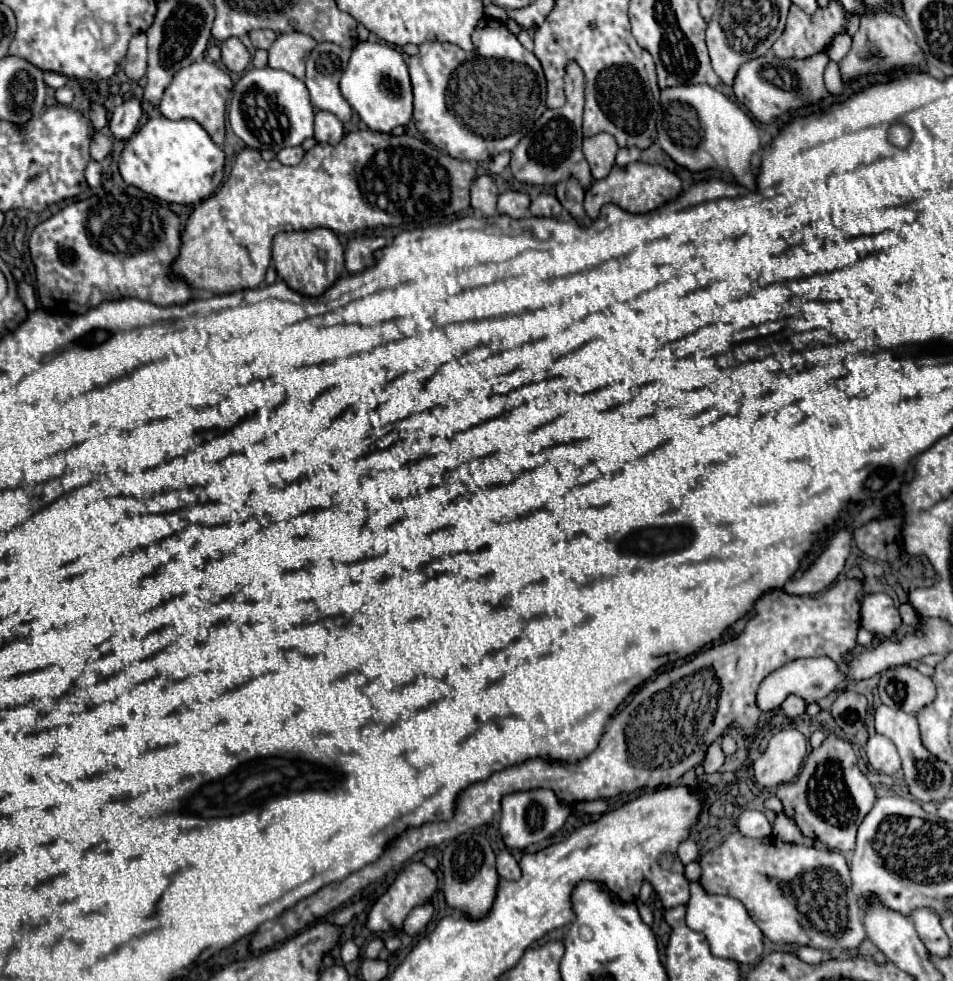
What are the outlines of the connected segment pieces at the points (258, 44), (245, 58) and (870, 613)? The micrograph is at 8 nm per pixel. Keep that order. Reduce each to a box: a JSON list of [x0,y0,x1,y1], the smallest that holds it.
[[250,30,276,50],[220,38,250,72],[860,594,902,638]]

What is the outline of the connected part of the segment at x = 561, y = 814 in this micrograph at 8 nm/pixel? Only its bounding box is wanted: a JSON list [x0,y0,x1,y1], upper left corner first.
[500,788,570,850]

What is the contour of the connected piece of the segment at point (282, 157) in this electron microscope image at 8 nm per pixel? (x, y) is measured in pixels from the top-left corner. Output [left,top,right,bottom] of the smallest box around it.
[278,146,304,166]

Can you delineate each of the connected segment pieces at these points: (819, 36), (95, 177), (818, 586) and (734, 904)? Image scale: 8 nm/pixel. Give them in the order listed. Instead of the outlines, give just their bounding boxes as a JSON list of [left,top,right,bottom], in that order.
[[772,2,846,58],[86,160,102,186],[790,528,852,596],[686,882,762,964]]

